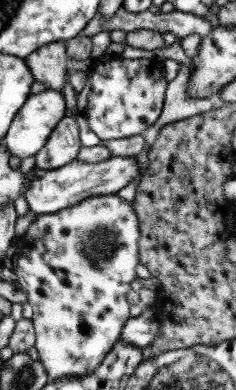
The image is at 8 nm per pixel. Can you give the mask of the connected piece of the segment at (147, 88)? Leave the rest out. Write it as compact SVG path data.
M104 57L96 61L88 72L88 77L91 89L85 115L88 127L101 140L124 139L142 134L160 117L169 81L164 78L162 61L156 57Z

